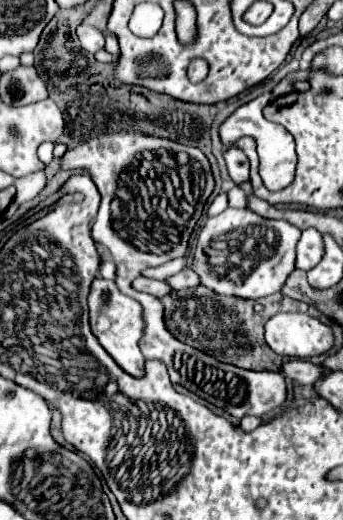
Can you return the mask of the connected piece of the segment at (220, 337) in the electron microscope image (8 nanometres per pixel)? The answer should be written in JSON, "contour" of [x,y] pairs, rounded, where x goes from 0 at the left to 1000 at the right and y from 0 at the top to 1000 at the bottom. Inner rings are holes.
{"contour":[[[598,550],[551,554],[551,558],[539,558],[539,569],[534,569],[534,562],[499,562],[464,577],[481,588],[481,604],[475,604],[481,627],[516,654],[528,654],[534,662],[551,662],[609,685],[627,685],[662,700],[720,708],[720,712],[813,712],[819,696],[831,692],[825,685],[802,681],[767,658],[773,612],[790,612],[808,600],[895,600],[918,612],[948,612],[924,592],[848,577],[837,569],[819,569],[813,562],[790,565],[778,573],[761,573],[761,585],[767,585],[761,615],[755,615],[755,604],[738,596],[738,577],[644,569]]]}

